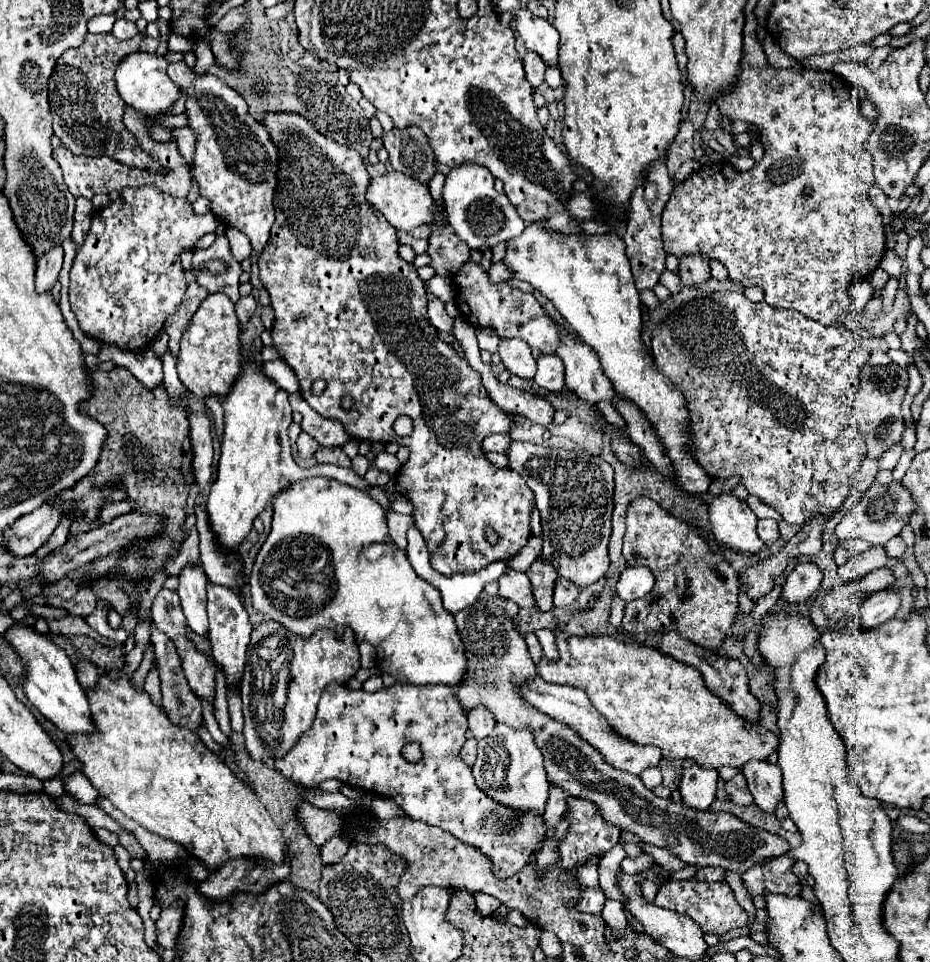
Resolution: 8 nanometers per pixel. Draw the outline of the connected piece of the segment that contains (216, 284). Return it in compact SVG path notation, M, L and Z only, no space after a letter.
M217 236L207 250L193 252L191 274L203 288L207 288L209 294L223 292L231 298L231 302L237 302L241 272L241 264L233 258L225 236Z

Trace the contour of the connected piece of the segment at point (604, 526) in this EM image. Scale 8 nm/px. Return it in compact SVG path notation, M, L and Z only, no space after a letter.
M527 442L511 444L509 468L519 472L527 486L535 494L535 504L541 512L543 526L543 552L541 558L551 562L559 576L571 580L579 590L595 584L609 570L609 554L607 544L611 536L611 512L613 512L613 468L601 456L593 456L587 452L537 446Z

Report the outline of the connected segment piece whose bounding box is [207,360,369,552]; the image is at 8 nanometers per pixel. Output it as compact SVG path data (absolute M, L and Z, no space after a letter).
M251 360L243 364L241 374L237 376L229 394L223 398L223 408L225 408L225 434L221 444L219 474L207 498L207 512L213 530L219 538L219 544L225 550L229 552L237 550L237 546L249 534L253 518L289 482L311 476L325 476L359 490L369 488L369 484L361 476L357 476L353 470L343 470L341 466L319 464L317 468L305 470L295 464L287 436L287 428L293 422L293 410L289 406L287 392L281 390L271 378L263 374L259 362Z

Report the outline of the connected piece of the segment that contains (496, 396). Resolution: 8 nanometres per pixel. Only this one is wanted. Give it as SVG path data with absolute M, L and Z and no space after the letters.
M479 358L471 360L473 368L480 373L483 385L487 392L491 394L491 400L495 400L495 404L499 404L499 408L507 410L509 414L521 414L525 418L529 418L533 424L541 424L541 426L549 426L553 424L553 406L529 392L521 392L511 388L509 384L503 386L497 378L493 370L483 364Z

